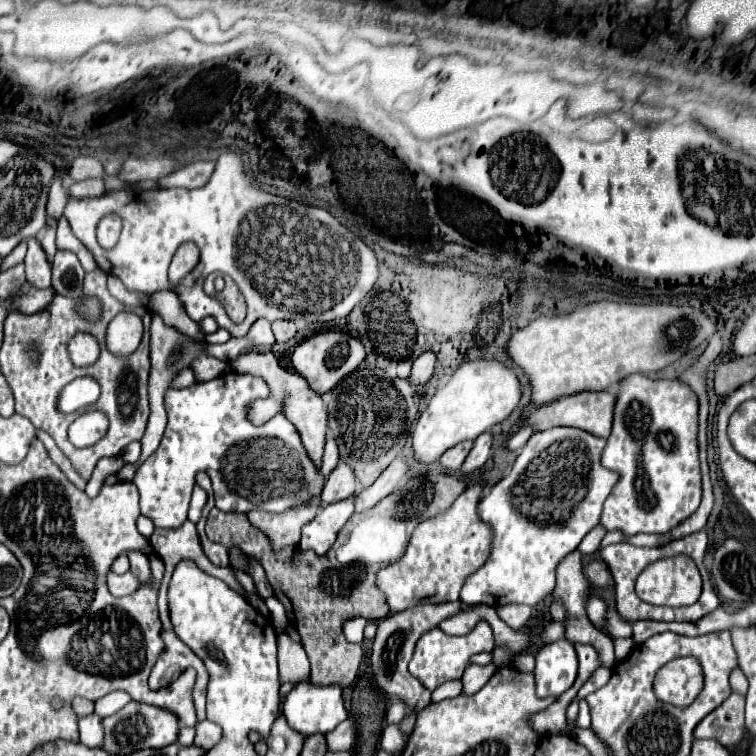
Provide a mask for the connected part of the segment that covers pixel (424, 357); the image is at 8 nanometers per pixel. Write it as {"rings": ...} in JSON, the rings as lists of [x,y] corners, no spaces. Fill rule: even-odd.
{"rings":[[[427,350],[423,352],[419,358],[413,360],[413,370],[411,370],[411,382],[413,384],[423,384],[427,382],[431,376],[433,376],[433,370],[435,370],[435,362],[437,362],[437,356],[435,352]]]}

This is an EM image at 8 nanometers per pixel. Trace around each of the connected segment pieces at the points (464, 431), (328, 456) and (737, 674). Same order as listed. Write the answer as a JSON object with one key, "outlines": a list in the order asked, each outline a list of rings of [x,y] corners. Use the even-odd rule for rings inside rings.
{"outlines":[[[[479,358],[463,362],[455,374],[437,388],[429,406],[419,416],[413,430],[415,458],[429,464],[439,460],[447,448],[463,440],[475,440],[485,430],[491,430],[495,424],[503,422],[519,406],[521,394],[521,380],[499,360]]],[[[329,436],[325,442],[325,454],[323,454],[323,464],[321,464],[321,472],[327,478],[331,474],[331,470],[337,466],[339,462],[339,448],[335,444],[335,438]]],[[[735,668],[735,670],[731,672],[729,682],[731,682],[731,688],[733,688],[735,692],[739,692],[739,694],[745,694],[745,692],[747,692],[747,678],[743,676],[743,672],[741,672],[739,668]]]]}

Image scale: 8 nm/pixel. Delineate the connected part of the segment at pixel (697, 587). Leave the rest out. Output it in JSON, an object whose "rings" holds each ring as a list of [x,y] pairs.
{"rings":[[[677,554],[673,558],[651,562],[638,576],[635,591],[641,600],[654,606],[691,606],[701,594],[701,576],[689,556]]]}

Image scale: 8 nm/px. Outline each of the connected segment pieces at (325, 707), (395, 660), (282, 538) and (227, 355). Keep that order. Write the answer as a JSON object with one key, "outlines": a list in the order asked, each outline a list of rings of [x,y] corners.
{"outlines":[[[[301,680],[299,684],[293,686],[293,690],[287,694],[285,702],[283,702],[283,714],[289,722],[291,728],[295,728],[297,732],[309,736],[309,734],[317,734],[317,732],[329,732],[333,730],[337,724],[341,724],[343,720],[347,720],[347,710],[345,710],[345,702],[343,702],[343,692],[339,684],[329,684],[329,686],[321,686],[307,680]]],[[[443,602],[443,604],[417,604],[415,608],[407,608],[397,614],[389,614],[383,618],[377,626],[377,636],[373,642],[373,652],[371,652],[371,668],[373,668],[373,680],[381,692],[387,696],[395,696],[405,700],[409,706],[409,712],[419,712],[431,702],[431,692],[423,688],[423,684],[413,678],[407,670],[407,664],[413,656],[413,648],[423,636],[423,632],[439,626],[447,616],[461,612],[461,602]]],[[[301,506],[301,508],[291,508],[283,514],[269,514],[269,512],[259,512],[253,510],[249,512],[249,520],[255,528],[263,530],[269,538],[273,548],[285,548],[289,544],[299,544],[301,538],[301,526],[315,518],[317,506]]],[[[153,314],[153,322],[151,322],[151,376],[149,376],[149,402],[151,402],[151,416],[149,416],[149,424],[147,424],[147,432],[141,440],[143,444],[143,452],[141,452],[141,458],[139,462],[143,462],[147,456],[151,456],[161,438],[163,438],[163,432],[165,432],[165,424],[167,424],[167,410],[165,410],[165,394],[173,388],[171,382],[175,380],[175,376],[189,368],[193,360],[197,360],[201,354],[209,354],[209,356],[215,356],[223,362],[231,362],[235,360],[245,348],[253,348],[253,346],[259,346],[259,344],[265,344],[265,346],[271,346],[275,344],[275,338],[273,338],[273,332],[271,332],[271,324],[263,318],[259,318],[251,330],[247,332],[247,336],[243,338],[231,338],[229,342],[225,344],[209,344],[209,342],[195,342],[191,336],[185,336],[181,334],[179,330],[175,330],[173,326],[165,324],[163,318],[159,314]]]]}

